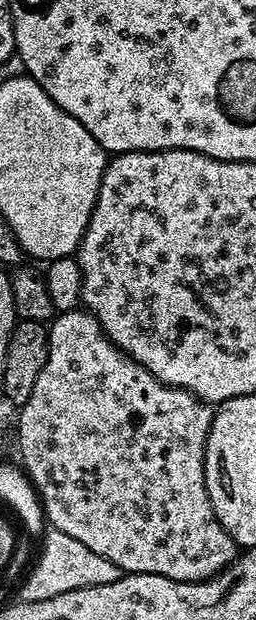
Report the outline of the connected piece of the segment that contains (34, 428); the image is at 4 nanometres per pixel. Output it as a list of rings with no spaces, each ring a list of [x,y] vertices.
[[[81,308],[58,313],[50,321],[47,331],[47,359],[45,360],[45,368],[41,368],[41,376],[37,376],[37,384],[33,384],[33,393],[29,395],[29,400],[25,400],[25,404],[18,407],[17,410],[17,423],[19,422],[19,454],[23,457],[21,466],[27,477],[31,479],[31,485],[35,487],[35,492],[39,496],[39,505],[43,507],[43,517],[46,525],[52,530],[60,530],[68,536],[73,536],[75,540],[79,540],[81,544],[85,544],[85,547],[89,548],[90,551],[97,552],[99,556],[103,556],[106,560],[111,560],[113,564],[119,566],[123,572],[128,574],[156,574],[157,576],[165,576],[169,580],[177,580],[178,582],[203,582],[207,578],[211,578],[213,575],[219,573],[230,562],[235,561],[237,547],[235,541],[229,536],[229,532],[225,532],[225,528],[217,520],[217,516],[213,512],[213,504],[209,500],[209,492],[205,488],[205,444],[209,436],[212,413],[212,407],[198,398],[197,395],[193,395],[190,391],[183,390],[181,387],[167,386],[157,376],[151,375],[142,364],[135,362],[130,355],[124,354],[104,334],[102,324],[100,324],[98,317],[94,313]]]

